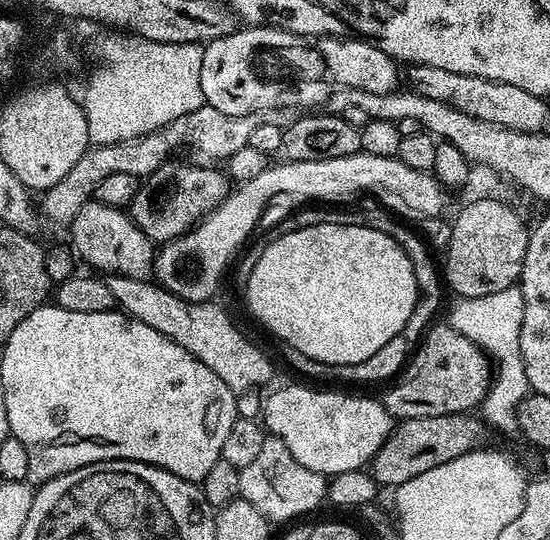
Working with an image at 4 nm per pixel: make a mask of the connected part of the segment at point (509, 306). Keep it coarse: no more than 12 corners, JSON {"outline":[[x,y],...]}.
{"outline":[[519,287],[460,298],[452,328],[498,365],[483,419],[511,433],[530,391]]}

